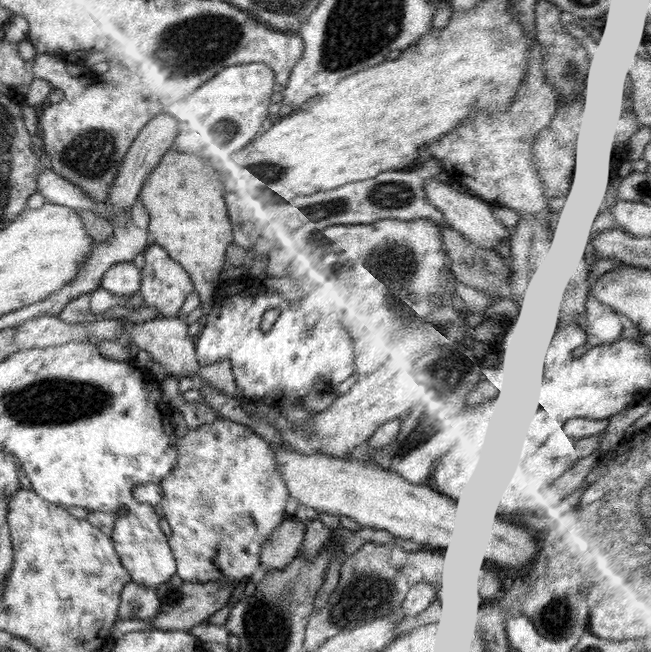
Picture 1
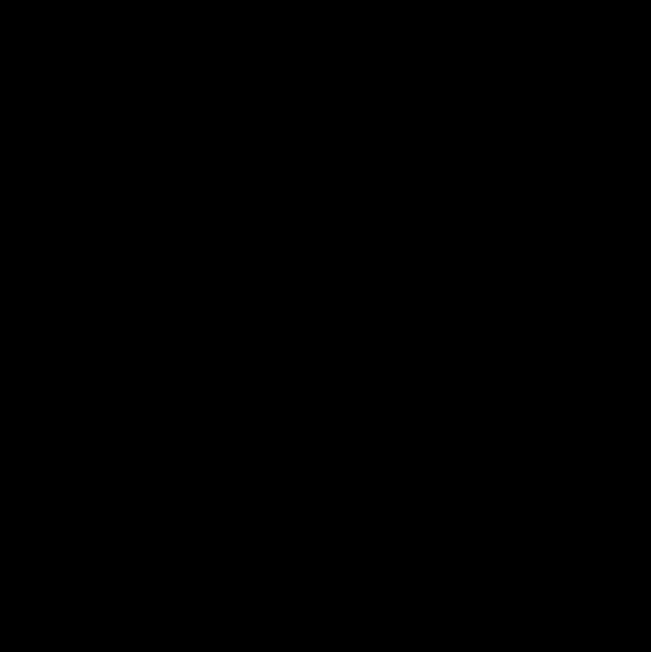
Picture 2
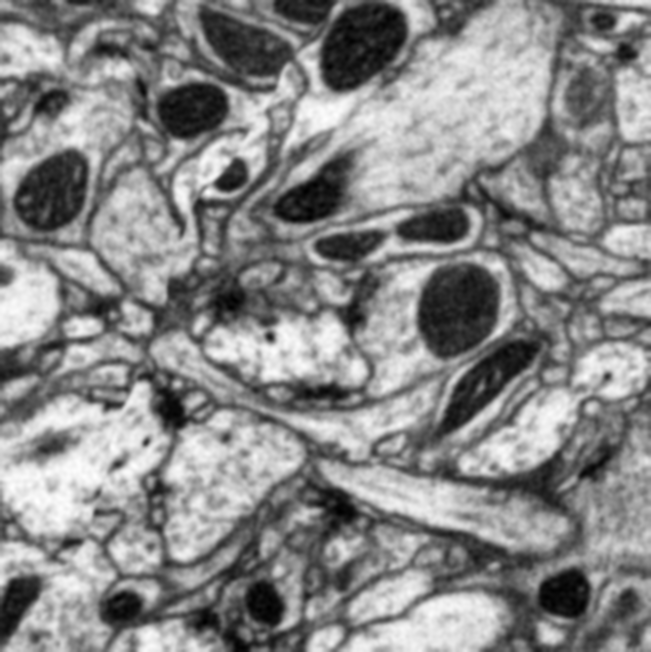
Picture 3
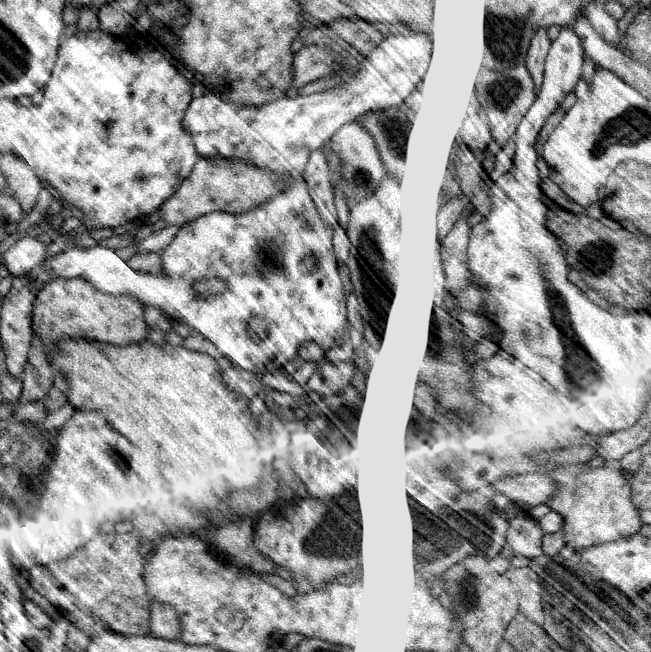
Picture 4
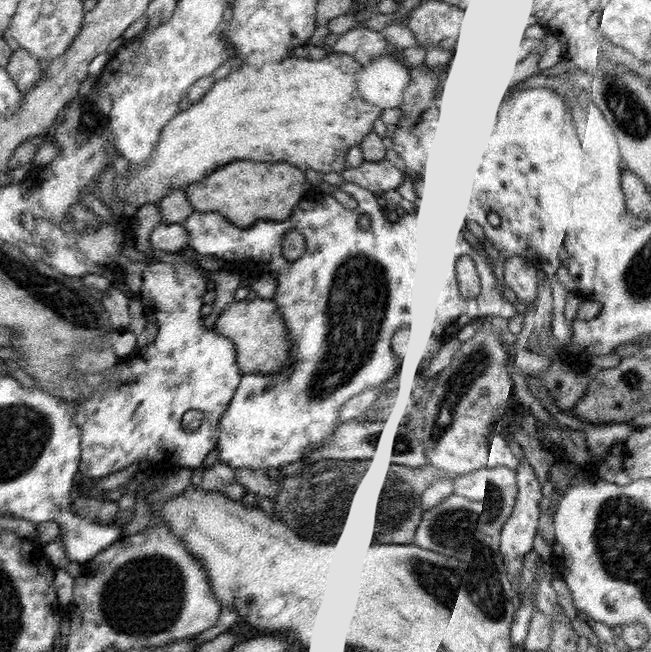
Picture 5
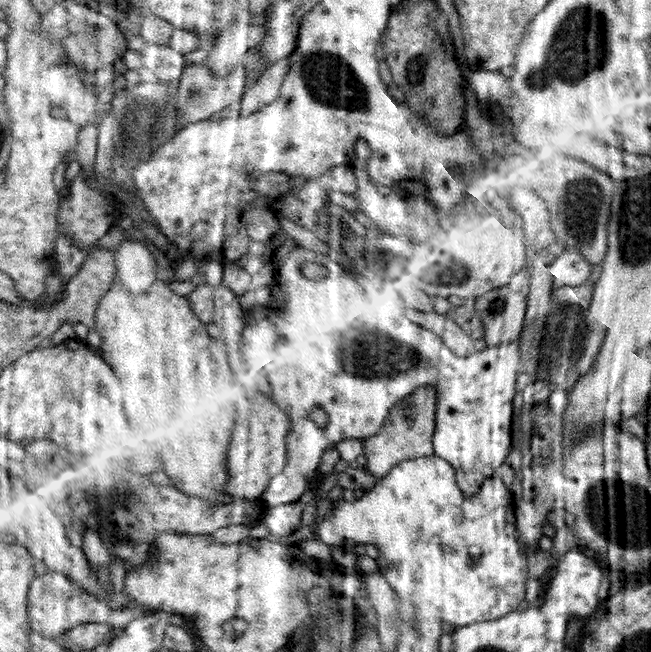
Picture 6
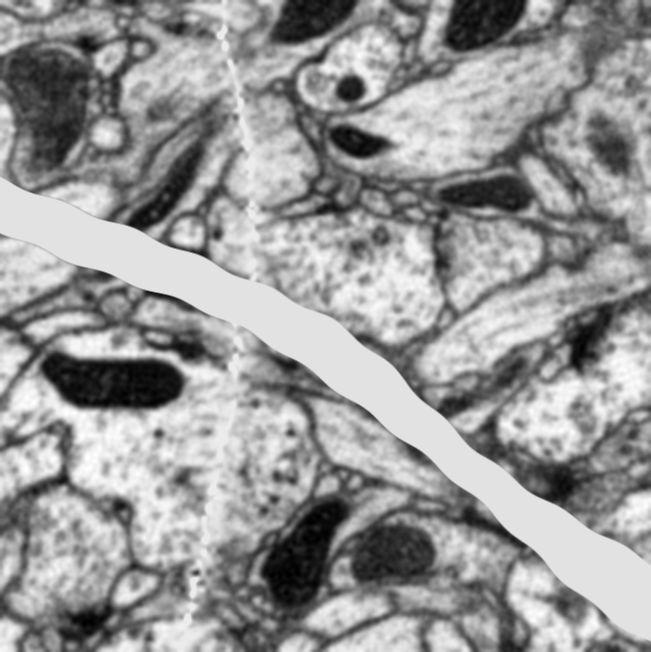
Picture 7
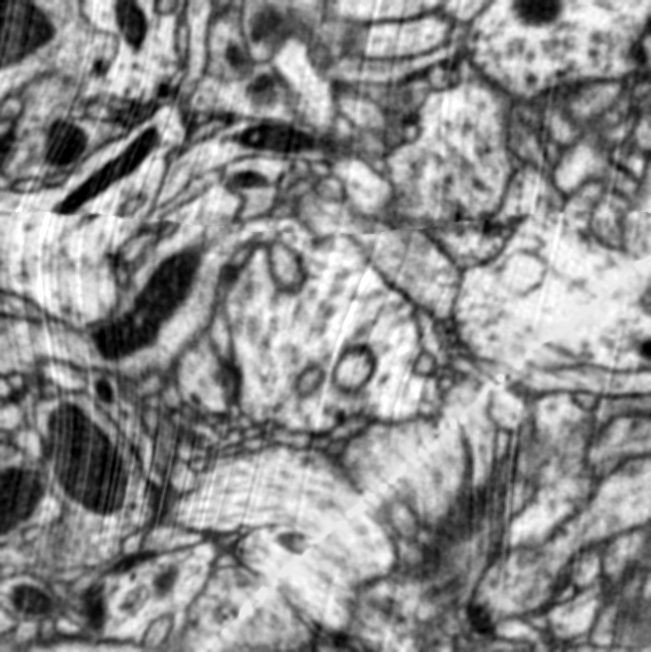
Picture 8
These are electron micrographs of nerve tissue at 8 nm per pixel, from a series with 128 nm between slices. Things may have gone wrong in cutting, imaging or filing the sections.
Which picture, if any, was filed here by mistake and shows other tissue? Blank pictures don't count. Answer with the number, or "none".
none

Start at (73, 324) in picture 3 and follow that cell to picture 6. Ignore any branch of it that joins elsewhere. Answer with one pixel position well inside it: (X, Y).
(283, 519)

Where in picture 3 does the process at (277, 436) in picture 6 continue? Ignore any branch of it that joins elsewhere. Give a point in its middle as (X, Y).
(137, 233)

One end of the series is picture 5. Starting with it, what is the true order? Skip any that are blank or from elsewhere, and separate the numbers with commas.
5, 6, 4, 8, 7, 1, 3

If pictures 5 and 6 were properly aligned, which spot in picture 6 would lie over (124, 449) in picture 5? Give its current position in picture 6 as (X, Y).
(499, 566)

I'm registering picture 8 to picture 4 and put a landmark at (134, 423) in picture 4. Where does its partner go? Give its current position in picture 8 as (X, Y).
(305, 517)

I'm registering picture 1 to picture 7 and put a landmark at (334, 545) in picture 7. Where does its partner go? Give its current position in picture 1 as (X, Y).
(306, 593)

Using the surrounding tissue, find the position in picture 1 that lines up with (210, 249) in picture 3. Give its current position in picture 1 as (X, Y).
(231, 238)

